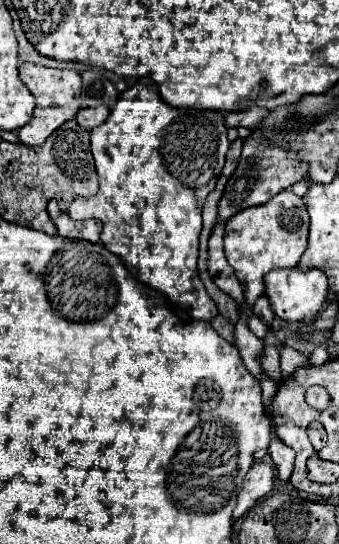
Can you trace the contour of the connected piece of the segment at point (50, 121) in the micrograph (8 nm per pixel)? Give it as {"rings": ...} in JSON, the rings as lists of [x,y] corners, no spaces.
{"rings":[[[22,63],[18,67],[20,71],[20,79],[22,83],[32,91],[32,95],[36,97],[36,109],[32,119],[18,131],[18,137],[22,143],[26,145],[40,145],[48,139],[48,135],[58,129],[64,121],[72,119],[76,115],[76,111],[82,107],[82,81],[80,81],[80,73],[72,71],[72,69],[48,69],[42,65],[32,65],[32,63]]]}

